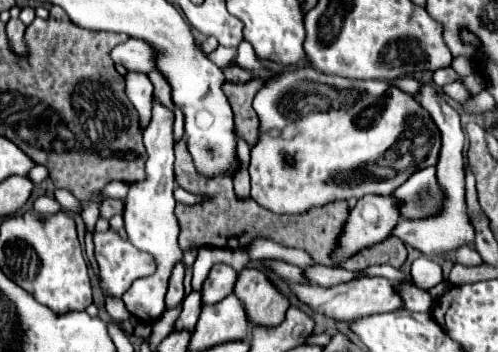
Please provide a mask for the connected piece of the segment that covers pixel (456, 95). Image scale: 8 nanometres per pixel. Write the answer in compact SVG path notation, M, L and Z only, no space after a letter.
M460 83L444 85L444 87L442 87L442 91L444 91L444 95L448 95L448 97L450 97L450 99L454 99L454 101L466 101L466 99L468 99L468 91L466 91Z

